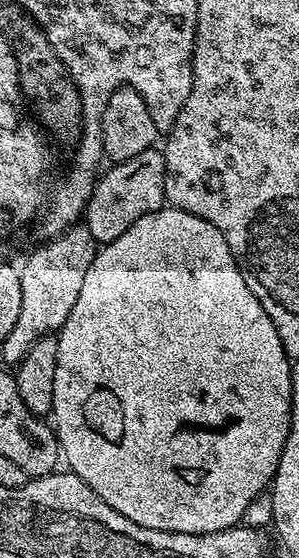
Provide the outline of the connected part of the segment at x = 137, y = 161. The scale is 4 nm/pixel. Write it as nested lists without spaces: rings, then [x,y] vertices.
[[[158,147],[137,154],[137,158],[111,164],[108,169],[107,173],[104,171],[96,179],[85,213],[89,234],[93,234],[96,245],[99,246],[113,242],[113,238],[121,238],[121,234],[125,234],[125,230],[129,230],[129,226],[133,226],[137,218],[145,218],[145,214],[153,214],[164,207],[167,198],[165,158]]]

